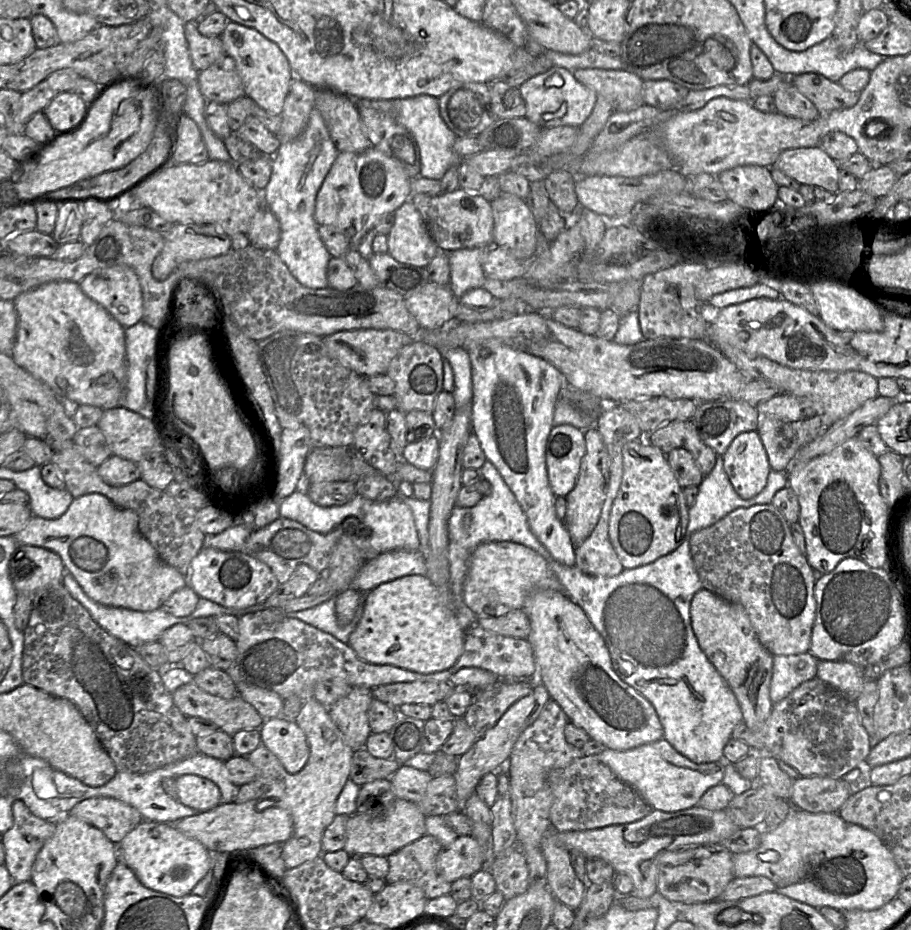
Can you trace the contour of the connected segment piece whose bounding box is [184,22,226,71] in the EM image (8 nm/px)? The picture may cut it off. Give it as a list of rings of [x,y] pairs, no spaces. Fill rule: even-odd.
[[[186,22],[184,31],[192,64],[197,71],[208,68],[226,56],[220,36],[201,35],[195,22]]]

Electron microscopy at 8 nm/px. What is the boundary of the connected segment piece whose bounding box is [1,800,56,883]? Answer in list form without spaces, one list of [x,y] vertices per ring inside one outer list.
[[[21,800],[12,804],[13,826],[1,835],[5,866],[14,883],[30,881],[38,852],[56,830],[56,820],[44,820],[31,813]]]

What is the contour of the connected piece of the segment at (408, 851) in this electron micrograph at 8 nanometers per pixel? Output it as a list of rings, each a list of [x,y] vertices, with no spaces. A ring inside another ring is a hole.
[[[424,835],[390,854],[386,884],[411,883],[419,887],[428,900],[450,894],[451,883],[437,869],[437,857],[442,849],[438,839]]]

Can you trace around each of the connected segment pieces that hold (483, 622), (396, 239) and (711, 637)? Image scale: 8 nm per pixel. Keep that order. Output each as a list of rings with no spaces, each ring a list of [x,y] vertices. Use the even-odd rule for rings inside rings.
[[[511,610],[501,616],[481,615],[476,624],[485,630],[515,638],[527,638],[530,633],[530,620],[523,610]]]
[[[407,200],[394,212],[394,218],[393,227],[387,235],[387,253],[400,263],[410,264],[417,267],[427,267],[436,256],[439,249],[419,211],[410,200]]]
[[[703,588],[692,598],[690,616],[700,648],[733,691],[743,721],[750,730],[761,730],[773,706],[769,694],[773,655],[759,642],[745,609]]]

